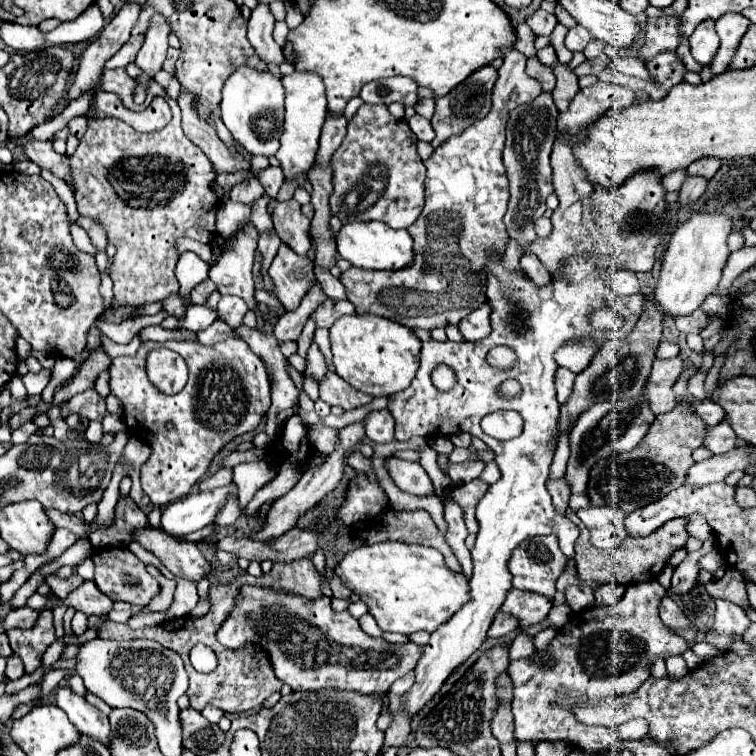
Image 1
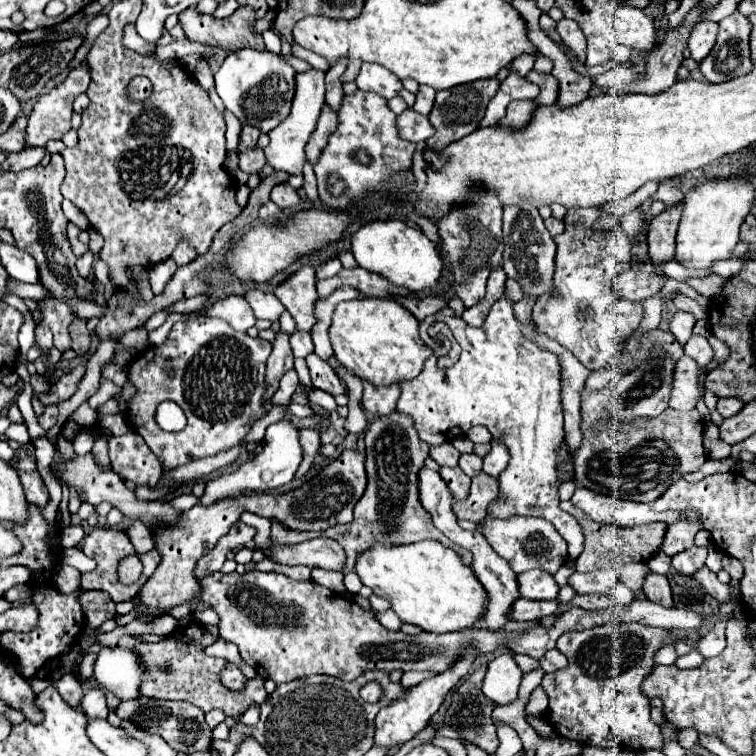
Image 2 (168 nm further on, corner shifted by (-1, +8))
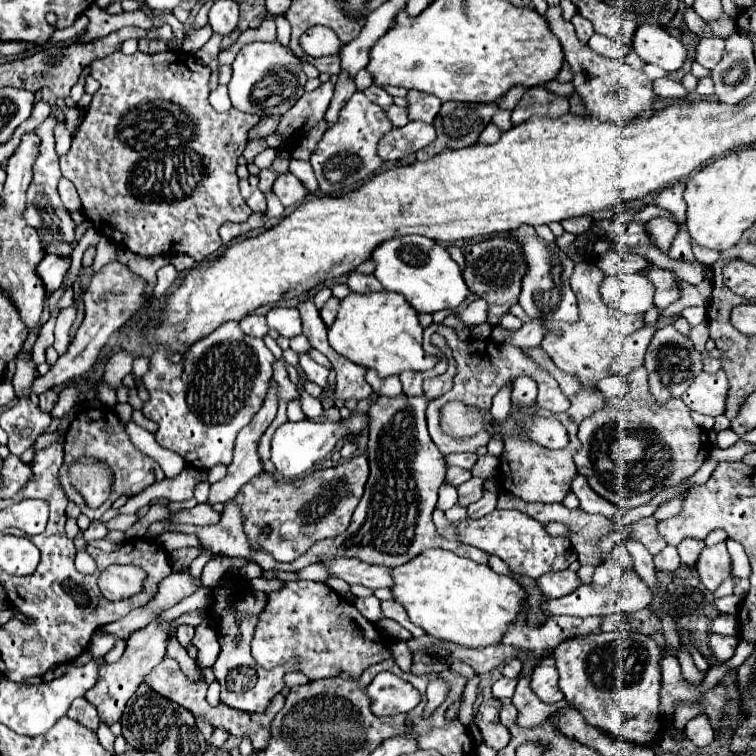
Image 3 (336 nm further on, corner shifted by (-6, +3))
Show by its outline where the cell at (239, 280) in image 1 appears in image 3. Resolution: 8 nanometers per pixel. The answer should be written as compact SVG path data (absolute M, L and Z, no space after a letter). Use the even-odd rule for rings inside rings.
M270 308L270 312L266 314L266 322L268 328L274 328L280 336L292 338L296 334L302 332L302 322L300 322L300 314L296 308Z

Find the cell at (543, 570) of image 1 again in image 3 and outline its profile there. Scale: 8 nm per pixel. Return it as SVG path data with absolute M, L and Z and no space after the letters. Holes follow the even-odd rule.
M494 510L478 520L468 518L464 522L456 522L456 528L462 544L476 546L480 550L486 550L488 554L496 554L510 566L510 570L516 576L538 578L546 572L566 570L576 560L574 546L570 544L568 538L548 536L544 526L538 520L518 510Z

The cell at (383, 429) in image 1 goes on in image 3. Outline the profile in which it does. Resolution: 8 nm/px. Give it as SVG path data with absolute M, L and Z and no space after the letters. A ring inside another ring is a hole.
M374 370L366 372L366 382L372 386L372 390L378 396L400 396L402 394L402 384L398 380L398 376L390 376L390 378L380 378Z

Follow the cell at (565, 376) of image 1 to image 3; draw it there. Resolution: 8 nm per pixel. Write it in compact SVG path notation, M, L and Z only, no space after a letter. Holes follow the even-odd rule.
M606 376L598 380L598 390L602 390L606 396L624 396L628 390L628 382L624 376Z

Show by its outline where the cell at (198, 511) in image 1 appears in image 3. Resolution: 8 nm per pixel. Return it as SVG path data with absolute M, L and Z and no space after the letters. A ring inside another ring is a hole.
M354 414L350 420L340 420L340 422L316 422L316 420L300 420L300 422L286 422L282 424L272 438L272 464L278 474L282 474L288 480L296 480L304 476L318 460L322 460L328 452L334 450L336 442L340 436L358 436L362 434L368 418Z

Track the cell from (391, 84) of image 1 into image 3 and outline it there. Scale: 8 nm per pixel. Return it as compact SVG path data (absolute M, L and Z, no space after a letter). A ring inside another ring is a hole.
M372 84L370 88L366 88L364 94L366 94L374 104L378 104L378 106L382 106L382 108L388 108L388 106L392 104L392 100L394 100L384 88L380 88L380 86L376 86L376 84Z

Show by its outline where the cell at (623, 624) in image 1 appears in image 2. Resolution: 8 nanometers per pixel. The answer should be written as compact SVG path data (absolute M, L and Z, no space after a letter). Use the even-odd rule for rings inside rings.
M611 623L561 635L557 649L569 659L569 665L547 673L541 683L549 697L545 717L557 735L595 747L623 747L633 751L663 749L661 729L649 717L651 703L641 693L641 685L655 667L653 655L671 641L675 637L669 631L641 623Z

